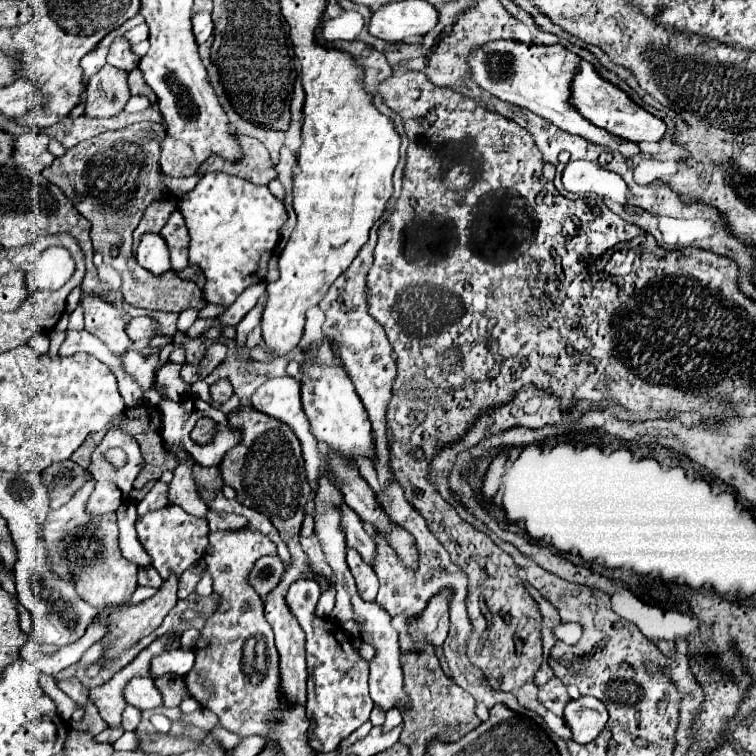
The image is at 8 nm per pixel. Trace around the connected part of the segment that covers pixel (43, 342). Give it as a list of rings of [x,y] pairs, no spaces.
[[[47,333],[36,334],[29,340],[29,346],[38,354],[46,354],[49,350],[50,338]]]

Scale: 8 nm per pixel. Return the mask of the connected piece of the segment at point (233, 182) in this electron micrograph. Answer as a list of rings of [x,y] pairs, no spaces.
[[[223,172],[203,174],[197,186],[179,198],[179,210],[183,214],[185,226],[189,230],[189,266],[197,266],[205,274],[203,294],[209,304],[231,306],[237,296],[259,282],[265,282],[267,262],[279,240],[279,228],[287,220],[287,212],[281,200],[277,200],[267,186],[255,186],[249,180],[229,176]]]

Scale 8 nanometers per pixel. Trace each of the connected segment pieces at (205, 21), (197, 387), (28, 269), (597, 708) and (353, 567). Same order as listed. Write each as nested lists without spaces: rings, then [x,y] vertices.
[[[197,12],[197,14],[193,14],[193,32],[195,32],[197,44],[207,42],[207,38],[213,32],[213,22],[211,22],[211,14],[209,12]]]
[[[198,380],[191,385],[191,393],[209,404],[211,404],[211,396],[209,392],[209,385],[204,380]]]
[[[47,248],[37,260],[23,260],[23,264],[9,264],[1,276],[9,270],[23,270],[27,290],[51,291],[61,288],[73,274],[73,260],[65,248]]]
[[[581,696],[565,706],[563,720],[571,728],[571,740],[587,744],[605,728],[607,710],[593,696]]]
[[[347,550],[347,566],[357,582],[359,596],[367,602],[373,602],[377,596],[377,576],[369,564],[365,564],[357,550]]]

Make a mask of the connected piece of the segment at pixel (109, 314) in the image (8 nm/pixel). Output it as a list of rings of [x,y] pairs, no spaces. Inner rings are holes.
[[[81,296],[81,308],[85,330],[103,340],[109,350],[123,354],[133,344],[125,334],[125,320],[119,318],[119,310],[113,304],[97,296]]]

